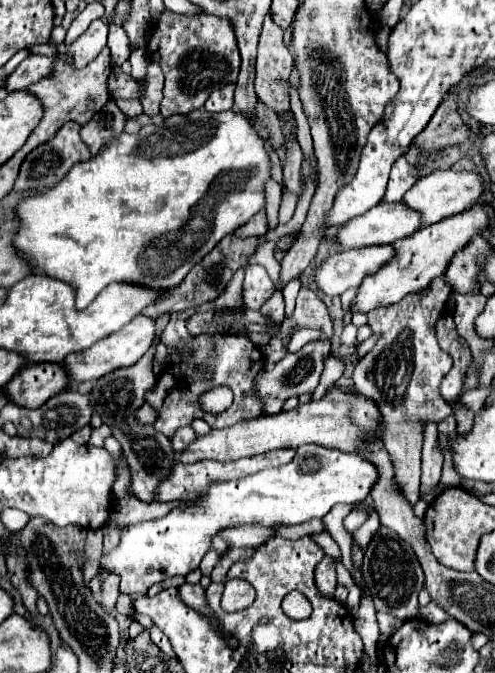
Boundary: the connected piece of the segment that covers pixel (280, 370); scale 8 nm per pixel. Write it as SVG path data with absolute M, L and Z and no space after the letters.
M319 339L319 341L309 341L307 345L303 345L297 353L289 353L285 355L285 359L281 359L279 363L275 363L273 367L265 367L257 379L255 379L255 387L263 399L263 407L267 415L275 415L281 411L283 401L287 397L293 395L303 395L303 393L311 393L315 391L315 387L319 385L321 373L325 369L325 361L331 355L331 343L329 339Z

